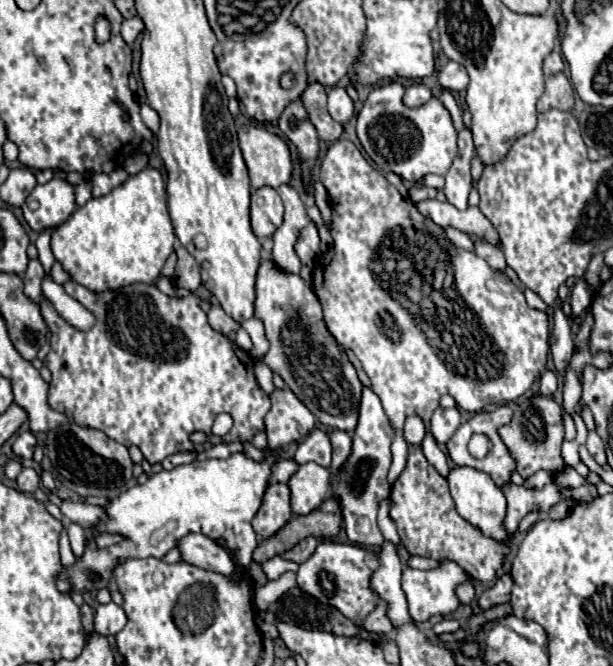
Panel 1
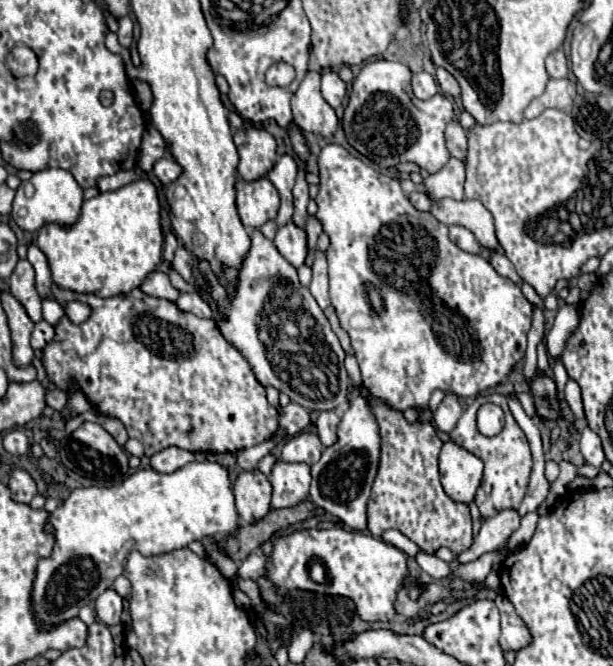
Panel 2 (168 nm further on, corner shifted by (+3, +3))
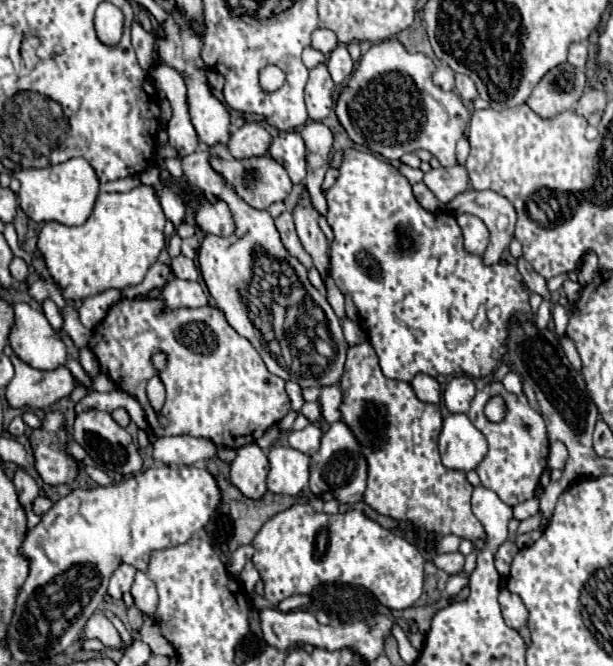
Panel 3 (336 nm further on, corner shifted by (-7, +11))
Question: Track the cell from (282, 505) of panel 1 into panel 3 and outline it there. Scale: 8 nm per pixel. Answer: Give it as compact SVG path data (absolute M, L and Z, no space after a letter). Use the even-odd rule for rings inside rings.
M247 444L237 450L231 462L231 482L247 496L257 500L267 492L267 456L257 444Z

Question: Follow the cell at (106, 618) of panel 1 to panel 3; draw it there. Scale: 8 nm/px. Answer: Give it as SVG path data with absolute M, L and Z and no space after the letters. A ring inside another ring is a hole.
M127 564L119 566L119 568L113 572L111 580L109 580L107 594L109 594L113 600L121 600L121 596L131 590L133 576L135 576L135 568L131 568L131 566L127 566Z

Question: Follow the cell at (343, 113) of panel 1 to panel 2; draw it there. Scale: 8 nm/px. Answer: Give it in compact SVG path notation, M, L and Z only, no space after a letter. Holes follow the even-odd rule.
M327 70L321 74L321 94L331 108L337 108L345 98L345 82L339 78L337 72Z

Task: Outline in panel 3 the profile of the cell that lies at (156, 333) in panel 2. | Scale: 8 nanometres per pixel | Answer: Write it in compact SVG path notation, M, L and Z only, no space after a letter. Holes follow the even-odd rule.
M121 298L109 306L105 318L93 330L89 350L109 380L139 400L157 438L187 434L237 450L257 442L291 410L285 382L265 368L253 344L239 336L227 324L225 314L213 306L167 312L159 300ZM157 352L167 354L163 370L157 370L151 362ZM157 374L167 390L163 416L169 420L169 428L165 430L157 424L157 414L145 394L147 382Z

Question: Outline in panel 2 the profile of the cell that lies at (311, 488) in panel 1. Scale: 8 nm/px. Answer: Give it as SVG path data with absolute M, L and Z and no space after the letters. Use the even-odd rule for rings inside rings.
M277 460L269 474L269 482L273 488L271 506L289 508L293 504L299 504L309 494L309 484L311 484L309 466L301 462L289 464L289 462Z

